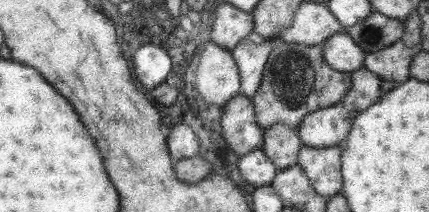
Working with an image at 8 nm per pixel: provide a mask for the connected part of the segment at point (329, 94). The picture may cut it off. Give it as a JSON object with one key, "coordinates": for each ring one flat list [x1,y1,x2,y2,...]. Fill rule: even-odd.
{"coordinates":[[275,38,273,47,261,88,252,98,257,122,264,130,280,123,297,129,310,113,337,105,353,88,352,73,336,71,326,62,324,45,307,46]]}

